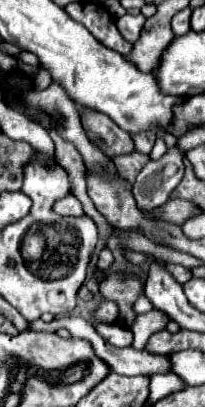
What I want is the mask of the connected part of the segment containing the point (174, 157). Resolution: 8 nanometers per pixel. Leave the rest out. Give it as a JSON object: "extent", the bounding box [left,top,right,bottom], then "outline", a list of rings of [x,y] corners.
{"extent":[132,145,184,209],"outline":[[[178,145],[170,147],[158,161],[148,161],[148,165],[138,173],[132,185],[134,199],[140,209],[154,209],[170,199],[170,193],[184,177],[184,151]]]}

